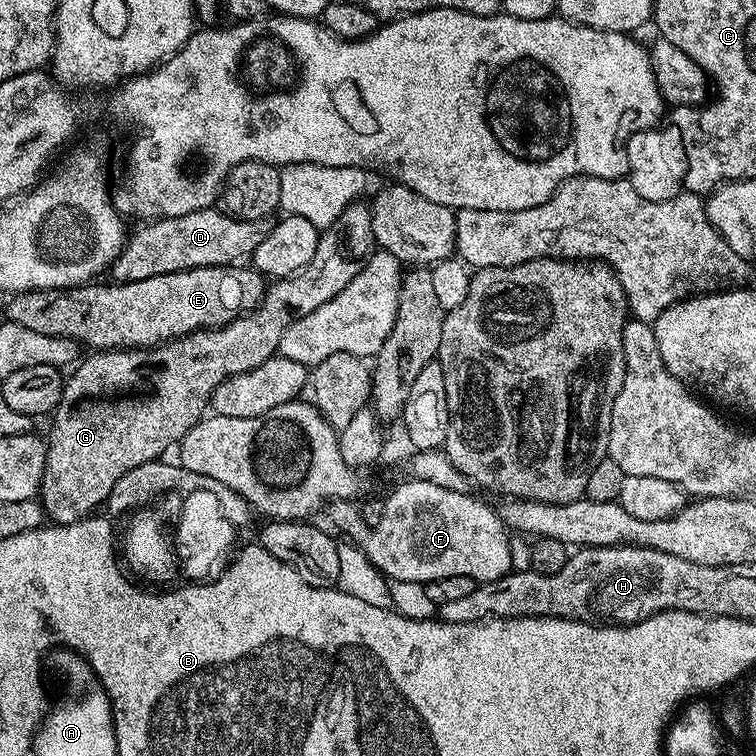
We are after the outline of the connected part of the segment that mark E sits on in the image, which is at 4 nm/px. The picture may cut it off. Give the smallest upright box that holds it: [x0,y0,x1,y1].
[4,263,266,350]

